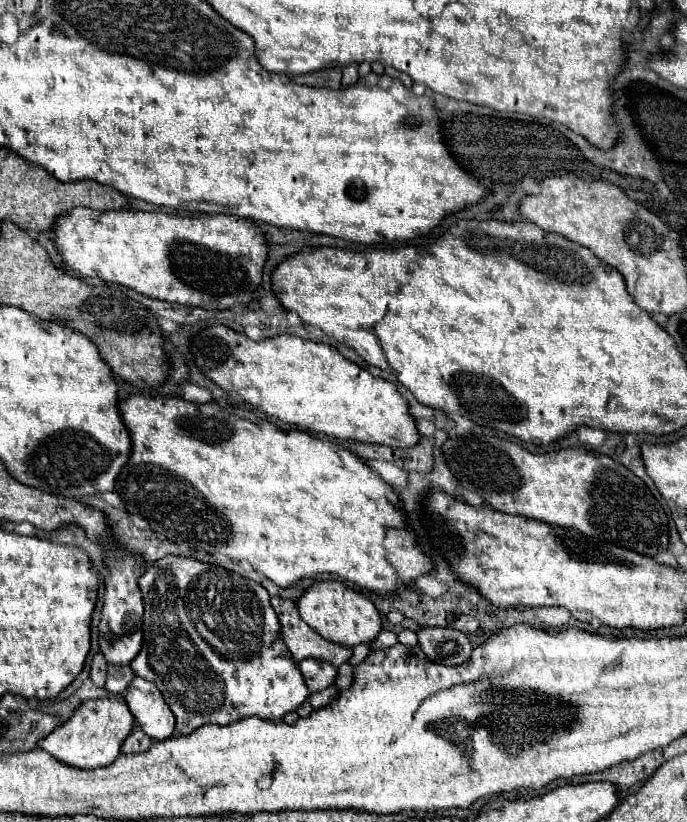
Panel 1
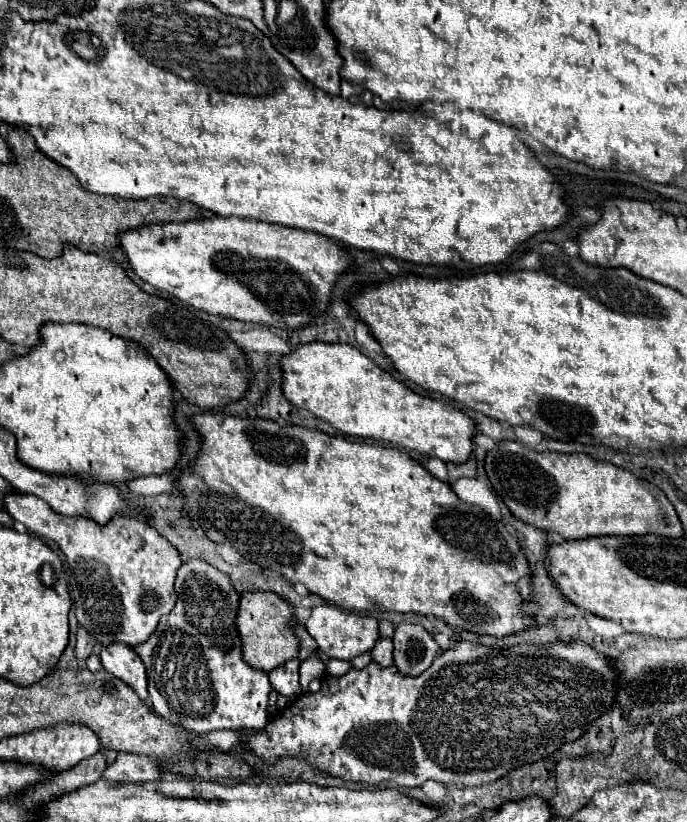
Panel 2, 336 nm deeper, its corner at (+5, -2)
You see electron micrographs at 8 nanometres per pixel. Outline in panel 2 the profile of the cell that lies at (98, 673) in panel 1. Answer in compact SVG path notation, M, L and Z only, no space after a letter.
M78 626L76 638L78 638L76 640L76 658L78 658L80 664L84 664L84 660L92 654L92 648L96 644L96 638L88 630L84 630L82 626Z

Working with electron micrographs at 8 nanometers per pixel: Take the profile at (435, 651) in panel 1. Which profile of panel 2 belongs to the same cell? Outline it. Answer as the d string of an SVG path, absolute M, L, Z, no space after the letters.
M398 624L394 630L394 666L404 676L420 676L436 658L438 644L418 624Z

